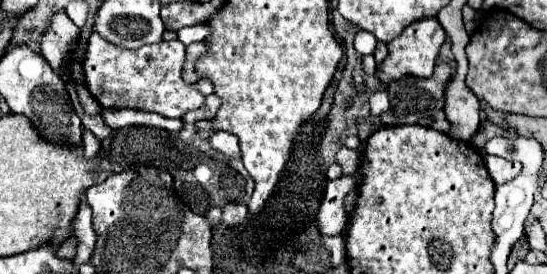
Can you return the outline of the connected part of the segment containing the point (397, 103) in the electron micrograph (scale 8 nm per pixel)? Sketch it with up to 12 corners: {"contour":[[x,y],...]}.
{"contour":[[440,62],[430,78],[388,84],[386,126],[416,124],[446,104],[452,78]]}

